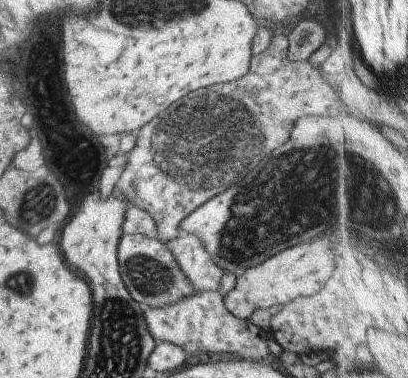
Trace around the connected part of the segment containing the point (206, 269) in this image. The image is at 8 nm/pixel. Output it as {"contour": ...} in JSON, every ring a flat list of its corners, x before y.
{"contour":[[179,236,167,245,183,276,187,276,197,293,219,291,225,272,215,264,214,256,207,252,199,238]]}

